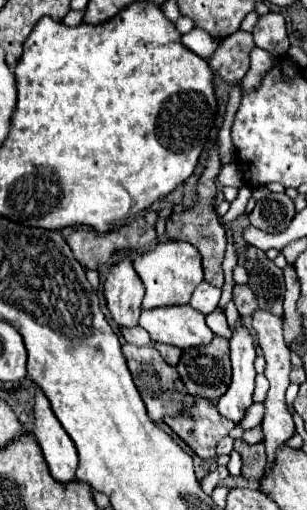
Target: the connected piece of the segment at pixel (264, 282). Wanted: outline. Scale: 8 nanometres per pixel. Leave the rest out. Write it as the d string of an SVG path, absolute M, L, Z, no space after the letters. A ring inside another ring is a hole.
M247 245L245 249L243 267L249 275L247 287L257 295L259 309L281 317L285 297L285 281L281 269L265 255L265 251L253 245Z

